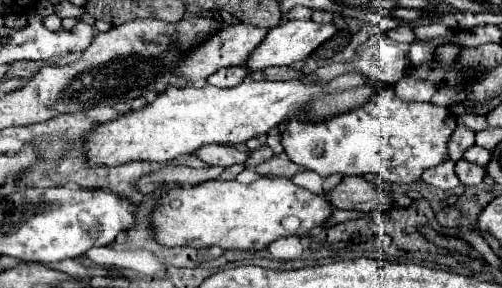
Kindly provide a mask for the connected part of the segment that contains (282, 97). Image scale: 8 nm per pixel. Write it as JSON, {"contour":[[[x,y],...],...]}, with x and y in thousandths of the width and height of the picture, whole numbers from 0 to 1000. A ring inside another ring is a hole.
{"contour":[[[612,260],[604,274],[552,281],[552,288],[488,274],[476,302],[456,302],[456,309],[424,302],[416,288],[404,302],[384,302],[384,295],[337,302],[329,323],[321,323],[321,337],[313,337],[289,378],[261,385],[221,427],[193,434],[185,469],[177,469],[173,545],[177,545],[177,566],[185,566],[185,573],[245,573],[253,559],[273,559],[273,552],[333,566],[333,559],[353,552],[357,538],[388,531],[392,517],[400,517],[404,503],[416,503],[416,497],[432,497],[432,503],[492,497],[504,476],[532,469],[544,441],[556,441],[572,413],[600,413],[600,420],[616,420],[616,427],[659,413],[667,399],[723,372],[739,344],[739,323],[755,309],[755,281],[723,288],[715,302],[687,309],[687,316],[663,316],[663,323],[647,316],[651,295],[655,295],[655,281],[631,281],[631,274],[624,274],[624,260]]]}

